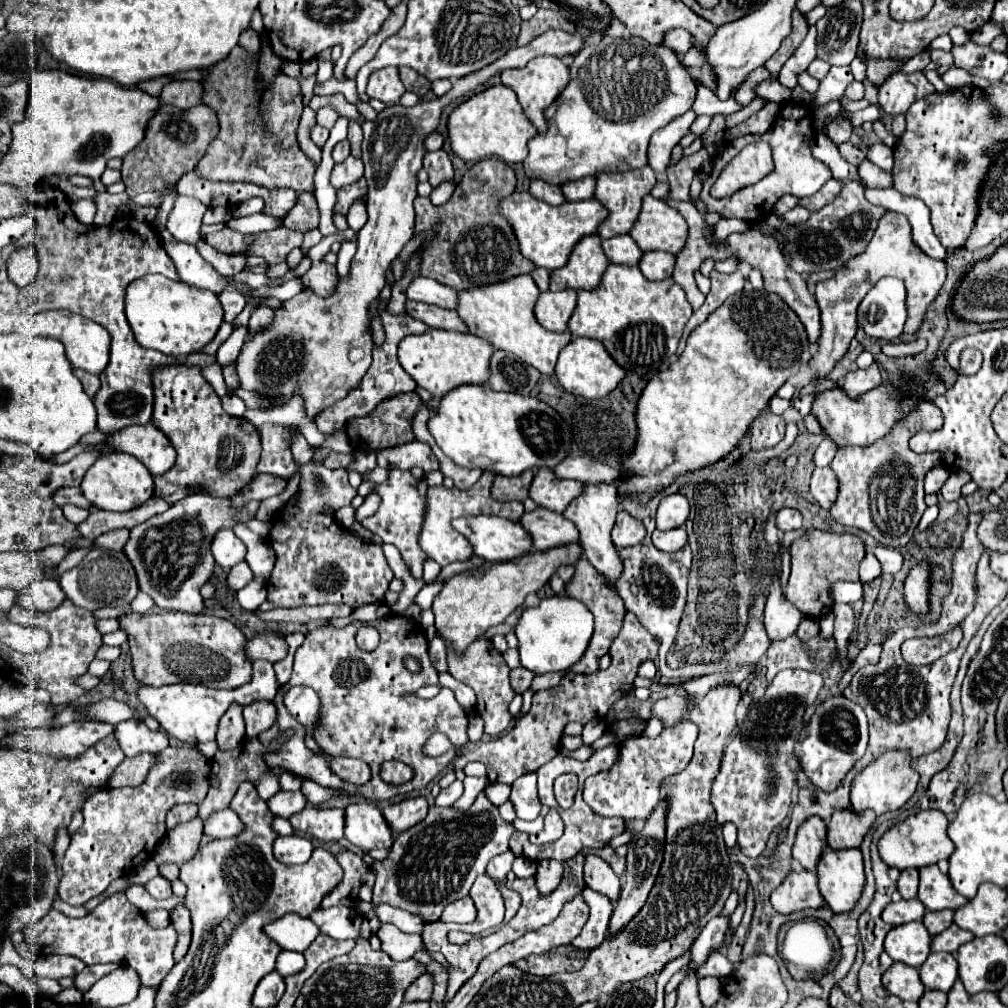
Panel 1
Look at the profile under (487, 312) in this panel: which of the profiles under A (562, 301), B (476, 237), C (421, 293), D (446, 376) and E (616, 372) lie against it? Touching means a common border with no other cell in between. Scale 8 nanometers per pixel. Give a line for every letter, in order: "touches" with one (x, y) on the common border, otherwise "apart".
A: touches (539, 322)
B: touches (492, 282)
C: touches (456, 299)
D: touches (482, 338)
E: touches (558, 355)

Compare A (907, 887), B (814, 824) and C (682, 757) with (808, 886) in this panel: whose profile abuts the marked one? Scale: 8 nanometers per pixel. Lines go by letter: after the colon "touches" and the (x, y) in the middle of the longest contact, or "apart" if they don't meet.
A: apart
B: touches (806, 869)
C: apart

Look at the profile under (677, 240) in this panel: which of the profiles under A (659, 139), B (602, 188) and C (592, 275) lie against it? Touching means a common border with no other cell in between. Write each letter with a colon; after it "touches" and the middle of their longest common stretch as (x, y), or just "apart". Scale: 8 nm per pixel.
A: apart
B: touches (638, 213)
C: apart

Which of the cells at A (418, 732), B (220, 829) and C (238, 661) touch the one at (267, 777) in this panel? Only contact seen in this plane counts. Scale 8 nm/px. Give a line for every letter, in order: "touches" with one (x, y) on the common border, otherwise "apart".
A: touches (265, 761)
B: touches (215, 812)
C: apart

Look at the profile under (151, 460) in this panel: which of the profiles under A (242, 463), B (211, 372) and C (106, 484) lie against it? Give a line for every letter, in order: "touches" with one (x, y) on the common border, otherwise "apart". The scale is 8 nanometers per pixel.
A: touches (167, 439)
B: apart
C: touches (138, 460)

